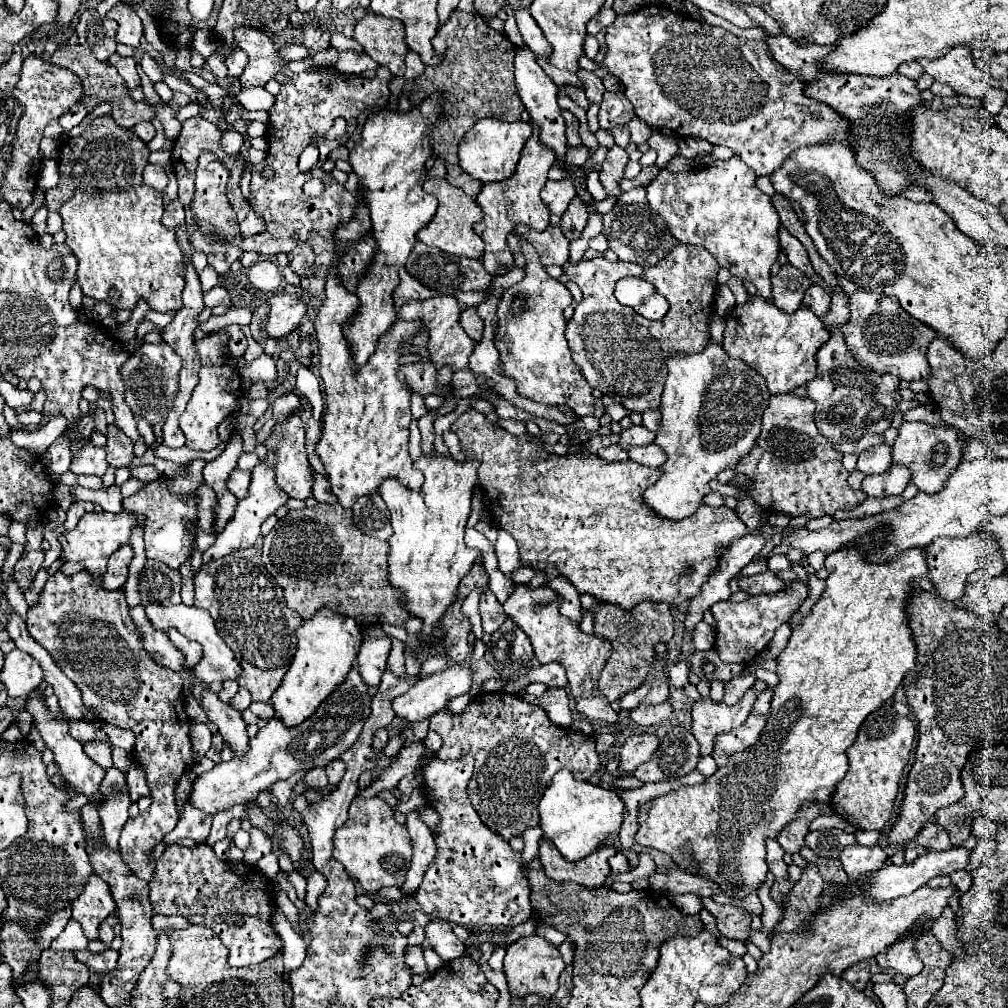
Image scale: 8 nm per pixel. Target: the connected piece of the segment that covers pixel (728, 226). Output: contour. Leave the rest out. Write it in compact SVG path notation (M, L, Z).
M733 154L729 160L715 160L709 168L699 172L683 172L673 174L667 168L659 170L657 178L647 186L647 200L651 210L655 210L669 226L671 234L683 242L683 244L697 244L707 248L719 266L729 268L733 276L741 280L749 280L757 286L759 294L763 298L771 298L771 266L779 256L779 214L775 206L771 204L771 198L761 192L755 184L757 174L739 158L739 154Z

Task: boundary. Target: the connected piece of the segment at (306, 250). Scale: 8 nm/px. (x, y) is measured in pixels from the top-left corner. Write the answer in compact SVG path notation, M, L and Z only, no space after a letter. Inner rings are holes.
M297 242L295 250L289 252L289 266L299 278L313 274L313 268L311 268L313 262L315 262L315 252L311 246L307 246L307 242Z

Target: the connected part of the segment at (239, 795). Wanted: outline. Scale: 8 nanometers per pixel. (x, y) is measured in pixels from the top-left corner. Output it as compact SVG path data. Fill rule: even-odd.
M353 666L345 682L327 696L315 714L301 722L297 728L283 726L279 718L271 718L255 738L249 740L249 750L243 758L231 758L229 762L217 764L213 770L205 772L193 782L189 800L195 808L215 814L227 810L233 804L255 800L259 792L269 790L277 780L285 780L295 772L303 772L317 766L327 766L327 762L339 758L347 752L359 738L367 714L371 710L369 686L363 682L359 670Z

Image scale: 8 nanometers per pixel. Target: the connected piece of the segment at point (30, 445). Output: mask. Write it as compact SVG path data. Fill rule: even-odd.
M61 414L55 416L55 418L49 418L49 422L39 428L39 430L11 430L9 432L9 438L13 440L15 446L19 448L25 448L29 452L35 452L35 454L45 454L47 448L51 446L51 442L67 428L67 418L63 418Z

